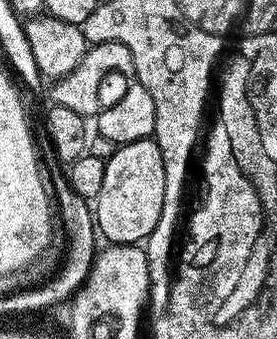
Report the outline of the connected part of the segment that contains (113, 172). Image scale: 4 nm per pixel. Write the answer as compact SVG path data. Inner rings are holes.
M155 137L117 146L104 163L102 188L94 199L94 226L99 237L105 243L117 246L143 243L154 232L154 224L158 224L162 216L165 192L162 152Z

